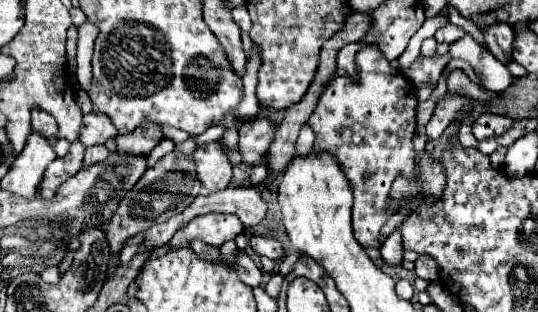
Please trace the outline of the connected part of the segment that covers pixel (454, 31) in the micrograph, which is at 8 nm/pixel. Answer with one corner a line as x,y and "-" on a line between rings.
447,23
445,27
441,27
441,29
437,29
437,33
435,33
435,39
437,39
437,43
455,43
457,39
461,39
465,35
465,31
461,29
461,27
457,27
457,25
453,25
453,23

